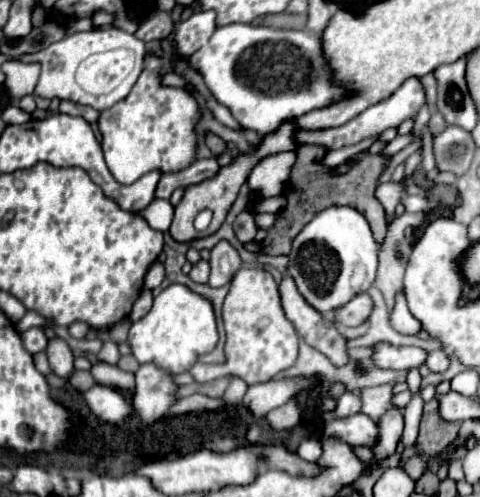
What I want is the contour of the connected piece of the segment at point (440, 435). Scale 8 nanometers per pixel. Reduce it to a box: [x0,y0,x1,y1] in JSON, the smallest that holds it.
[416,400,458,456]

